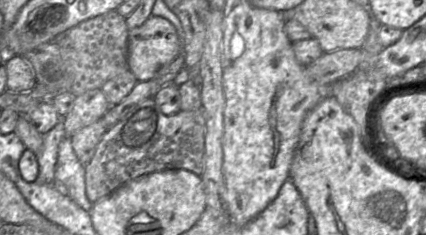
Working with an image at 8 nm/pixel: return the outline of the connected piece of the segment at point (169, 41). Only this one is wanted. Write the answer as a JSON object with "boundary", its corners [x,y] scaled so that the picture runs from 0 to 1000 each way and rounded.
{"boundary":[[[352,68],[329,115],[300,132],[300,294],[324,349],[357,340],[387,277],[427,226],[427,174],[413,119],[394,85]]]}

